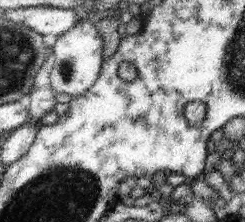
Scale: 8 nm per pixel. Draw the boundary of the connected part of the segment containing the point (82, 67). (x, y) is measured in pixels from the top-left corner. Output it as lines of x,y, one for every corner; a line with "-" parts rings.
95,19
79,20
67,33
63,32
53,45
53,66
50,73
51,89
72,97
83,95
97,80
103,65
103,39

